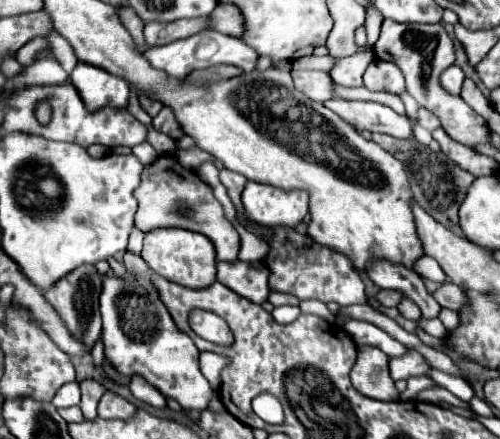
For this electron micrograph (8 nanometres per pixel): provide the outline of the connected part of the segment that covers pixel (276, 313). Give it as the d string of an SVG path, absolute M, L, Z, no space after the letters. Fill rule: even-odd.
M285 305L276 307L272 311L272 317L274 318L274 320L282 325L292 323L299 317L300 314L301 310L299 306Z

